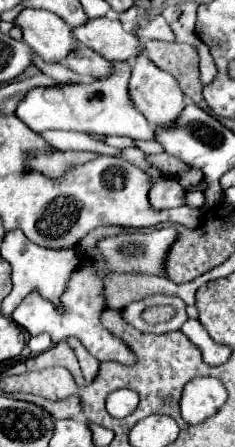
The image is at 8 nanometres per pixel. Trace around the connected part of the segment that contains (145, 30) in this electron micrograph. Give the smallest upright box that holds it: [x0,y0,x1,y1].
[134,16,172,42]

